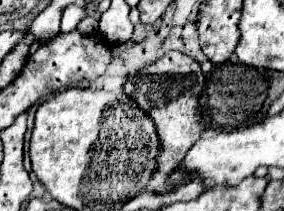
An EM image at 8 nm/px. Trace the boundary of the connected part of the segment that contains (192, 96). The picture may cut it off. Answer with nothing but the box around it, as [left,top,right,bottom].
[124,52,208,192]

